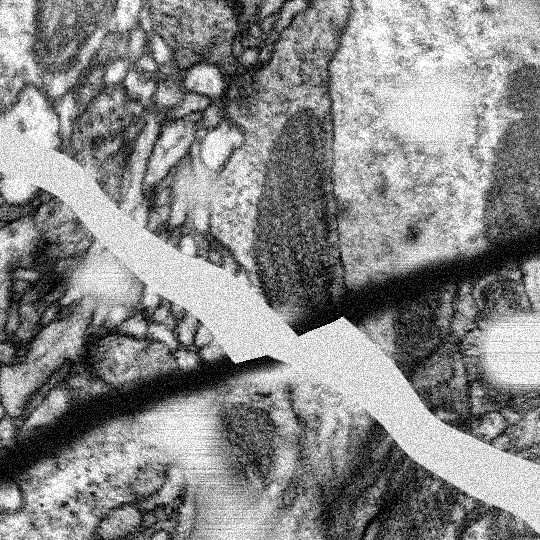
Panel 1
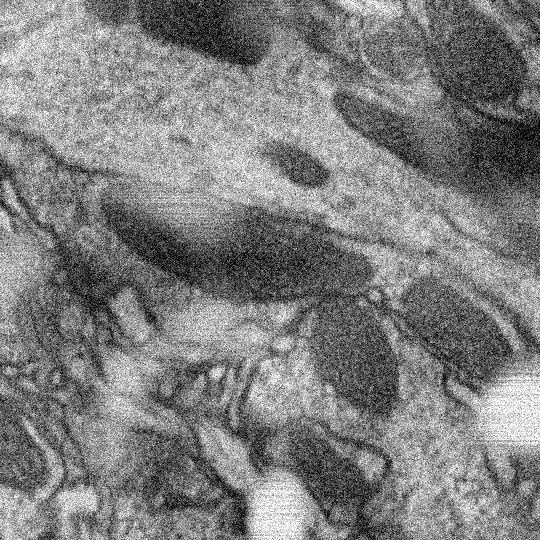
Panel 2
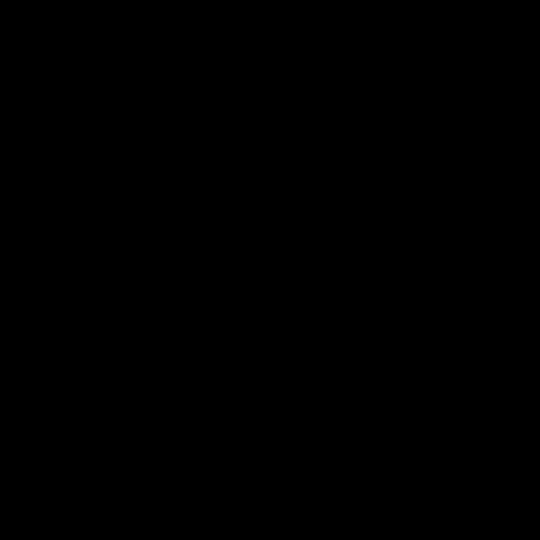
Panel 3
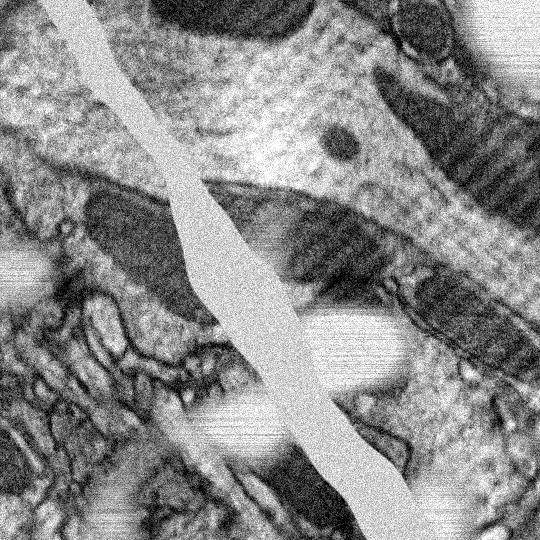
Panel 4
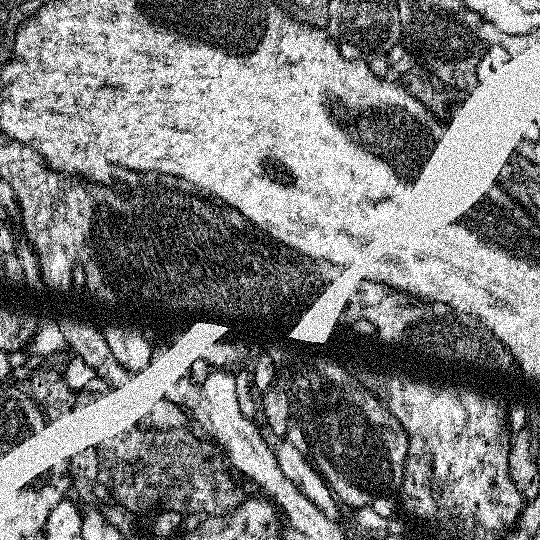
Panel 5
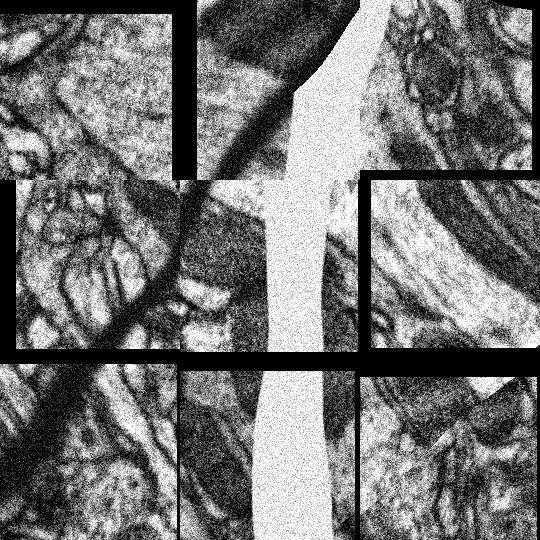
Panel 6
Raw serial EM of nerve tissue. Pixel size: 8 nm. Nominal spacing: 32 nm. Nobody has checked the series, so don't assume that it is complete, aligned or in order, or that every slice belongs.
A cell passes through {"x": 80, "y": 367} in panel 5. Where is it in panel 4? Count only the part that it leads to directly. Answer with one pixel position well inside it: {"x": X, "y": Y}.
{"x": 46, "y": 395}

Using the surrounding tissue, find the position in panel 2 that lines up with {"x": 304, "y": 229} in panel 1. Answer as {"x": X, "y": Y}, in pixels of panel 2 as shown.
{"x": 217, "y": 236}

